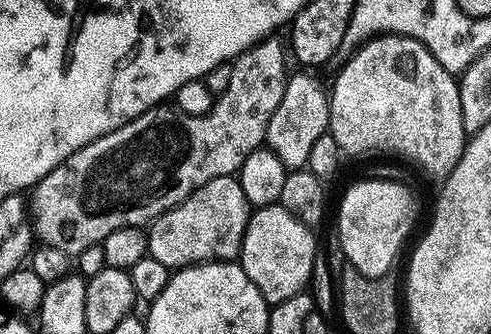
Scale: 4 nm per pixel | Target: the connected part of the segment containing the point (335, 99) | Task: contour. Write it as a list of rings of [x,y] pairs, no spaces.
[[[378,35],[376,39],[370,39],[368,43],[362,43],[352,55],[344,60],[341,72],[333,83],[333,91],[329,95],[329,130],[328,134],[335,137],[335,141],[341,146],[342,152],[349,155],[390,155],[393,159],[402,159],[413,167],[418,167],[425,175],[430,175],[436,181],[444,181],[455,169],[465,152],[467,132],[463,125],[463,109],[461,108],[461,89],[455,77],[449,71],[435,61],[435,57],[419,41],[415,41],[406,35]]]

